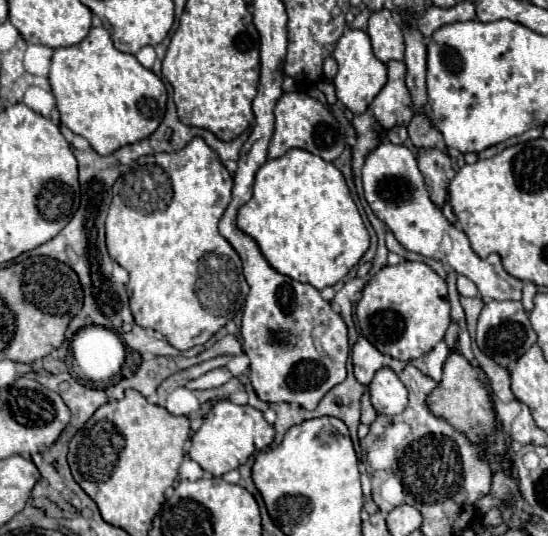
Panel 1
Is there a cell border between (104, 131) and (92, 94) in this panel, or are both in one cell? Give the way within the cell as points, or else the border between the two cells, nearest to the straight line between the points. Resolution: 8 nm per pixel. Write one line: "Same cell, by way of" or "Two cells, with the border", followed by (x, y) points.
Same cell, by way of (104, 111)

